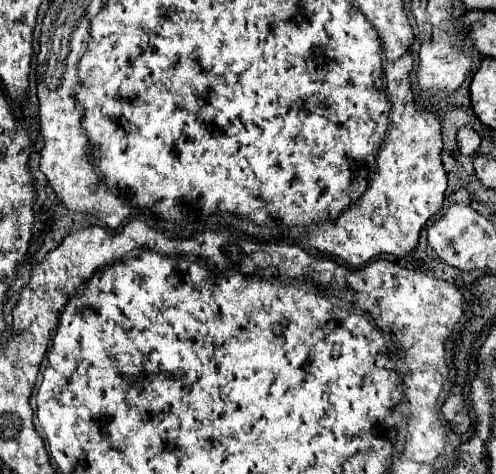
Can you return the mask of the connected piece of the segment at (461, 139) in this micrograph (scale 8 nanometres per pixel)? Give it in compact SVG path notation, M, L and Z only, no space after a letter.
M462 127L458 131L458 147L460 147L460 153L462 155L474 157L478 153L478 147L480 147L478 133L474 133L472 127Z

